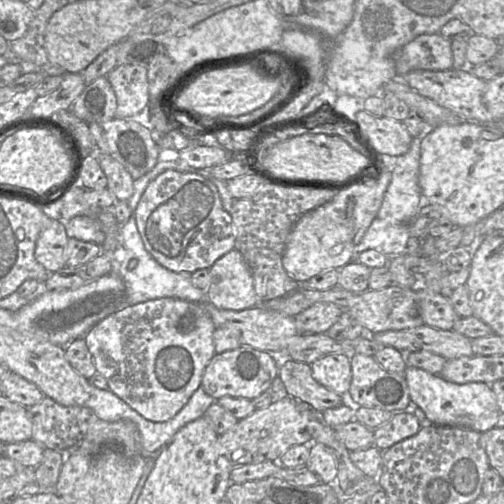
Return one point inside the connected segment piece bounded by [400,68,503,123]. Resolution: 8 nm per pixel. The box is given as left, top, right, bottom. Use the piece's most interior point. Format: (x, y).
(461, 92)

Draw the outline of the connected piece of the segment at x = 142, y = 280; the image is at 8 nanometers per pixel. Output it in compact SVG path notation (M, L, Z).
M135 213L121 225L119 231L119 247L111 253L112 273L118 275L124 282L126 297L124 307L135 305L157 298L177 298L198 304L206 304L205 293L195 287L188 272L174 272L161 266L145 249L137 228Z

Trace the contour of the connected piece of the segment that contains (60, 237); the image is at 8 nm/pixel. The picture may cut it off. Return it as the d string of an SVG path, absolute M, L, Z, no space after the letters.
M44 218L44 228L36 241L34 256L50 272L66 266L68 236L64 222L59 219Z

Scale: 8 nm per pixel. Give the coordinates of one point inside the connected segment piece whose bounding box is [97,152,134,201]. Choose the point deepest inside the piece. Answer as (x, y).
(120, 182)

